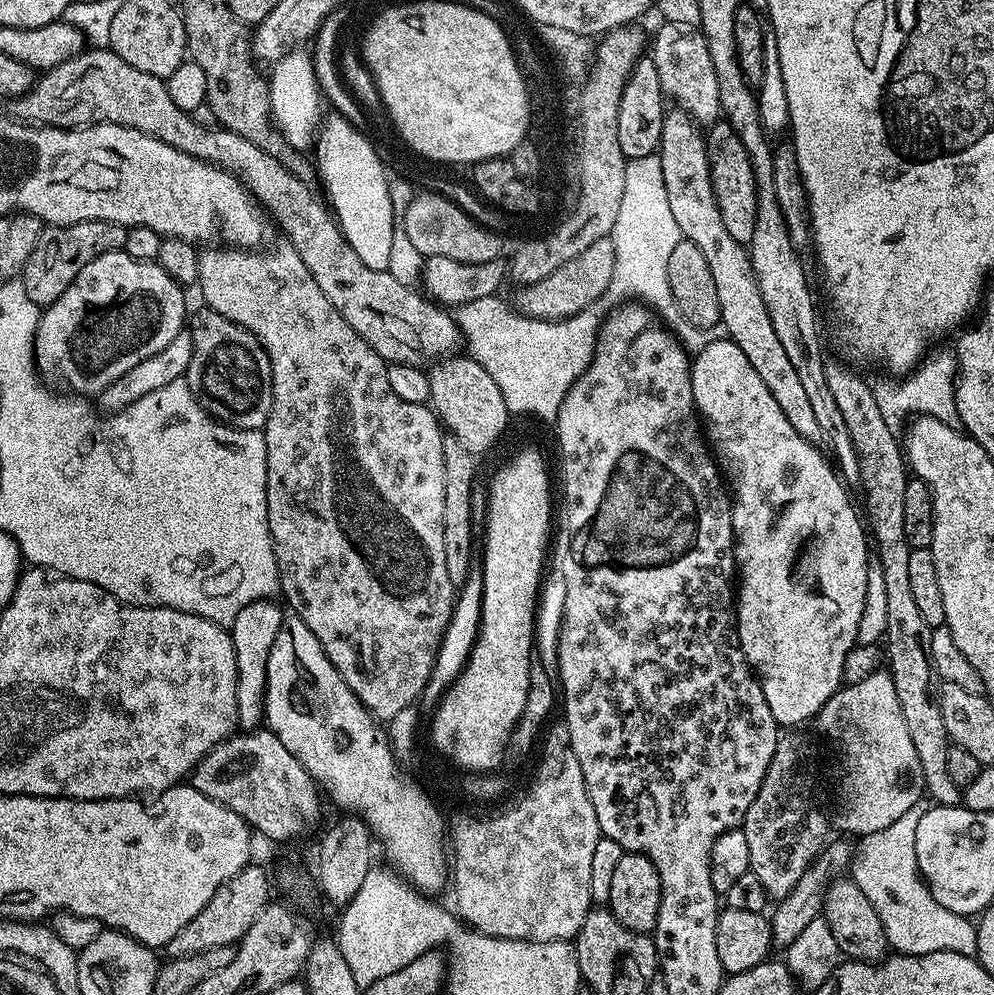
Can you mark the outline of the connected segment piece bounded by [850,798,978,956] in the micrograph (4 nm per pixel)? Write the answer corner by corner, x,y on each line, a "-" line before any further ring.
922,798
898,822
890,822
874,834
859,837
850,865
850,878
866,894
870,906
874,906
878,918
882,918
882,930
886,930
888,947
902,956
921,956
935,952
953,952
975,956
978,946
976,924
969,917
946,910
934,894
930,894
924,881
915,853
918,822
928,812
929,801

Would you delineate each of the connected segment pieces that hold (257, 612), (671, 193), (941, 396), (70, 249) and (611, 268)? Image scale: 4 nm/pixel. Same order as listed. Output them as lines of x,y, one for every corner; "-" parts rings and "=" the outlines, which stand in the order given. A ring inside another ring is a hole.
275,599
255,600
250,606
238,610
238,618
230,626
234,642
236,663
236,697
238,698
238,724
244,730
256,730
265,723
264,699
266,698
266,668
270,662
270,646
278,634
286,615
285,609
276,605
=
678,106
665,111
658,155
662,162
662,178
666,182
666,202
670,202
670,210
674,213
674,222
678,222
680,235
683,239
694,242
694,246
702,250
706,262
710,262
710,275
714,277
714,286
718,289
720,324
728,331
725,332
727,339
734,341
738,350
746,354
750,366
754,366
754,371
762,378
762,382
766,382
770,394
774,394
774,402
778,402
778,407
782,409
782,414
786,414
790,426
794,426
794,430
798,430
798,434
802,434
802,438
806,438
811,444
819,445
824,439
822,429
818,426
814,409
794,370
794,365
788,360
782,342
774,331
774,325
770,323
770,314
766,310
766,302
762,302
762,290
758,290
758,278
754,278
754,266
748,256
747,247
739,244
726,231
726,225
722,222
722,210
718,210
718,198
714,198
714,186
710,178
708,141
705,133
696,121
691,120
=
929,351
911,372
897,379
900,380
897,384
888,384
884,392
882,390
876,392
878,410
882,410
882,418
886,418
886,426
890,426
892,432
899,433
909,418
917,416
938,418
943,424
955,425
960,418
956,409
957,375
956,357
951,351
=
105,220
45,227
34,246
34,254
30,254
22,273
26,294
30,294
30,302
41,306
53,304
68,289
70,282
78,278
86,262
94,262
94,258
107,252
121,251
127,233
128,229
124,225
=
603,236
598,238
598,242
594,242
594,246
586,246
586,250
578,254
578,258
570,258
570,262
558,266
554,274
546,274
546,278
538,282
523,285
516,296
515,307
525,316
533,316
539,320
564,320
593,307
610,286
617,270
614,242
611,236

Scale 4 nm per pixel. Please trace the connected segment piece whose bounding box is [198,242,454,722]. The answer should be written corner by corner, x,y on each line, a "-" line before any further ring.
281,242
273,252
231,246
212,247
216,246
205,247
200,252
198,262
198,289
204,295
203,303
222,314
222,318
230,318
230,322
250,330
270,358
272,405
262,431
268,459
266,510
280,575
280,592
288,599
287,607
300,616
306,626
310,626
326,658
330,658
346,686
354,690
367,712
377,721
391,722
395,716
405,715
411,709
408,707
423,697
424,687
440,653
444,632
452,620
454,585
450,582
450,574
446,574
446,549
442,547
442,506
446,506
446,478
442,466
445,429
440,417
428,404
402,402
402,398
394,394
386,361
352,329
350,322
346,322
338,310
334,310
330,298
322,294
318,282
314,282
314,274
306,270
306,262
298,258
298,250
294,250
292,244

